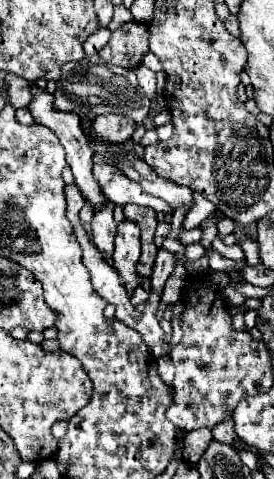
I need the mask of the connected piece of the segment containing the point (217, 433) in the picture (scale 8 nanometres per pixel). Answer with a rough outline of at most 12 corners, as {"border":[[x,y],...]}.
{"border":[[232,418],[212,428],[212,438],[232,444]]}

